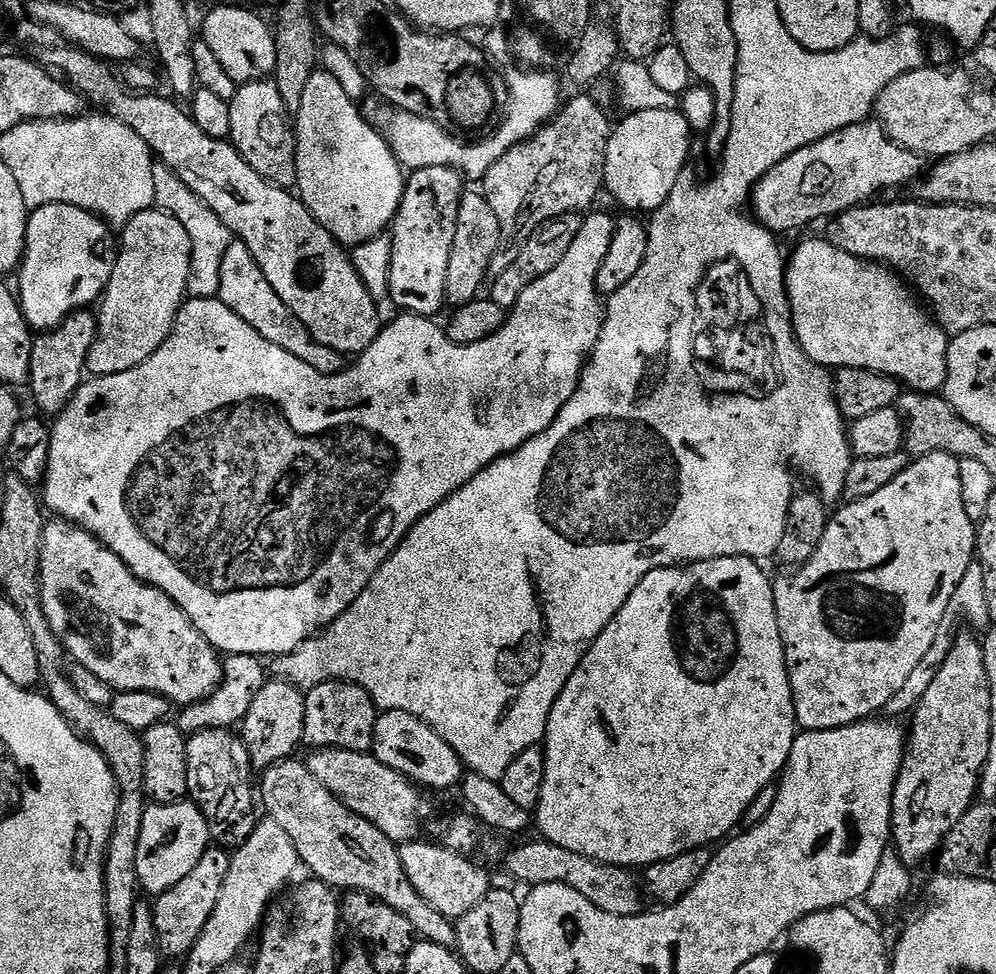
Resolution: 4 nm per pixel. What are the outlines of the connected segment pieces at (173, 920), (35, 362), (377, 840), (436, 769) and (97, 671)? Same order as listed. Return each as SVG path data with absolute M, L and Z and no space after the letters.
M210 846L202 858L198 858L198 866L178 882L178 886L170 886L170 890L159 893L152 904L154 914L154 930L158 934L161 953L165 957L187 957L189 950L198 942L198 934L210 922L210 914L214 914L214 905L218 902L218 894L222 894L222 882L226 882L226 870L230 870L231 855L225 849Z
M95 311L72 312L56 328L41 331L32 341L30 389L32 400L48 418L55 418L74 398L74 394L86 380L88 355L98 334L98 316Z
M300 758L281 760L263 769L258 780L258 796L267 815L286 834L300 855L301 865L309 868L311 875L333 890L368 892L374 898L394 906L398 914L403 914L416 931L417 937L438 946L452 946L456 943L453 921L447 920L434 906L430 906L418 895L410 884L402 868L399 847L378 826L366 818L350 811L346 805L314 774L310 774L307 763Z
M406 710L381 711L374 726L374 742L371 755L378 758L390 770L402 774L407 780L421 789L452 788L455 789L466 775L464 763L454 754L450 742L442 738L422 718L406 714Z
M52 518L44 525L42 534L42 546L40 547L40 601L42 610L46 614L46 622L50 622L52 632L60 639L64 645L64 651L77 664L84 664L90 674L95 674L97 678L102 678L106 686L110 686L116 692L156 692L164 696L173 705L187 706L198 703L211 695L220 685L222 656L213 648L212 643L192 625L190 618L175 604L170 597L160 588L155 588L152 584L145 584L143 580L137 578L132 571L104 545L97 536L93 536L85 528L78 524L73 524L71 520L63 518Z

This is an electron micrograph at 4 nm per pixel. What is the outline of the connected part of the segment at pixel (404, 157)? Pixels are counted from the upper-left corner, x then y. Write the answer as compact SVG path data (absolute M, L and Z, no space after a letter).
M489 27L486 32L488 37L484 40L484 48L488 51L493 66L498 71L504 72L504 84L508 87L508 109L505 110L500 125L496 129L493 127L487 133L489 136L485 140L471 144L468 141L471 139L449 130L439 120L416 116L413 112L395 111L392 122L384 132L388 145L392 147L392 153L396 155L396 159L405 169L450 166L454 170L458 170L465 181L483 181L484 176L490 170L490 166L494 166L494 162L498 162L498 158L502 158L502 154L506 154L508 149L516 144L524 143L528 137L539 132L543 125L561 111L561 81L557 77L556 81L550 73L544 72L548 70L529 70L516 62L508 64L508 56L510 60L510 32L508 36L507 30L500 27Z

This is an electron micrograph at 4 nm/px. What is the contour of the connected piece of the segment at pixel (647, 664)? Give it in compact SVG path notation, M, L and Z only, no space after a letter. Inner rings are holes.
M719 556L713 560L697 560L675 568L659 568L650 574L646 574L646 578L642 578L642 582L638 582L638 586L634 586L634 590L630 594L630 598L626 598L622 610L618 610L618 614L614 614L614 618L608 623L606 630L602 630L602 634L598 634L598 638L590 646L590 650L582 658L582 662L578 662L578 670L574 670L574 674L570 674L570 682L566 682L562 694L558 694L558 702L554 702L554 710L550 710L546 734L542 741L544 757L546 758L546 778L542 782L542 798L534 813L535 827L536 824L540 827L539 835L543 839L562 846L566 850L574 850L574 854L586 854L586 858L594 858L603 864L616 864L619 868L640 870L649 864L660 864L663 860L669 860L683 852L689 852L695 848L707 848L731 837L737 831L736 823L743 816L742 822L744 825L742 826L745 829L753 828L758 822L765 820L766 815L773 809L778 790L777 785L768 786L768 783L772 779L773 783L783 773L784 767L788 765L790 750L798 735L798 725L794 714L792 687L786 670L786 654L782 646L782 634L778 630L778 614L772 593L774 584L771 579L768 581L767 574L760 567L761 565L750 556Z

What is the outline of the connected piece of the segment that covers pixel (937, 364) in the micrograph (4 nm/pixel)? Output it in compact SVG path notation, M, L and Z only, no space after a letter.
M831 239L808 240L805 244L798 245L796 253L790 256L787 261L786 283L788 285L788 304L792 307L792 327L796 329L796 339L799 340L800 347L804 349L804 353L815 364L829 370L838 368L874 370L875 372L892 376L895 380L900 381L901 385L908 387L909 384L910 387L918 389L918 392L922 394L934 394L944 388L944 379L948 376L949 333L940 327L939 323L930 315L929 309L918 299L917 293L893 269L875 260L862 260L860 257L842 250L838 244L833 244Z

